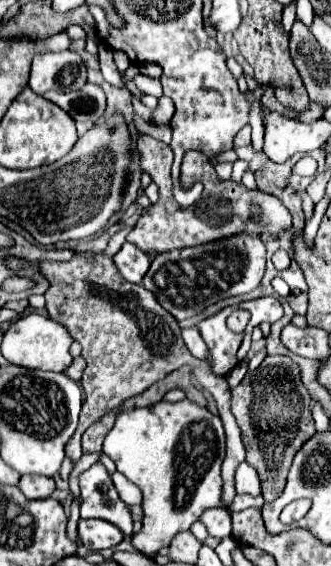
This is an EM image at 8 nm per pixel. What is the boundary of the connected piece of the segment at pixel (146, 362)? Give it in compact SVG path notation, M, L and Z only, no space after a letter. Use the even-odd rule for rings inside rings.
M97 253L93 257L73 255L73 259L65 263L45 261L41 263L41 271L51 283L49 291L45 293L49 317L65 325L69 335L81 343L83 347L81 355L87 361L87 367L81 377L85 401L81 407L79 425L73 437L65 445L65 455L71 459L71 463L75 465L83 455L81 435L89 425L97 423L105 413L117 409L123 401L143 393L147 387L161 381L173 369L179 369L181 365L189 363L197 371L201 385L215 397L219 417L227 431L227 457L221 469L223 502L226 508L237 495L233 481L235 469L239 467L241 461L245 461L241 433L229 409L227 381L223 377L209 373L209 365L205 365L203 361L193 359L193 355L185 349L185 343L181 341L181 327L175 321L175 317L169 315L165 309L161 309L153 293L149 293L141 283L135 285L125 281L113 263L113 257L105 253Z

